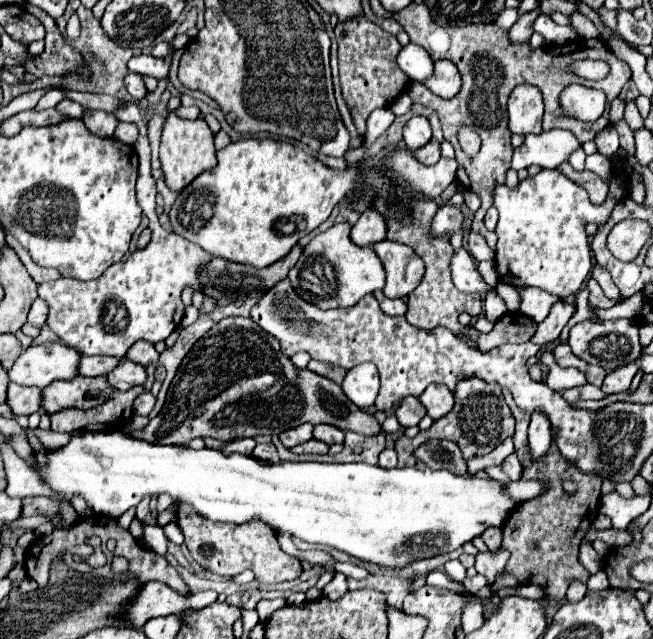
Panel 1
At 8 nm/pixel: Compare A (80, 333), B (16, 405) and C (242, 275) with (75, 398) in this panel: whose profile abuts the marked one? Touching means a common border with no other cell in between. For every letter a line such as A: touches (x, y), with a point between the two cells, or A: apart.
A: apart
B: touches (42, 399)
C: apart

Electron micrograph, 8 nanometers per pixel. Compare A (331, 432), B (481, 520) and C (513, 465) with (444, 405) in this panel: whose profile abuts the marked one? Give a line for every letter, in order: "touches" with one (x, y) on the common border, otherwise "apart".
A: apart
B: apart
C: apart

